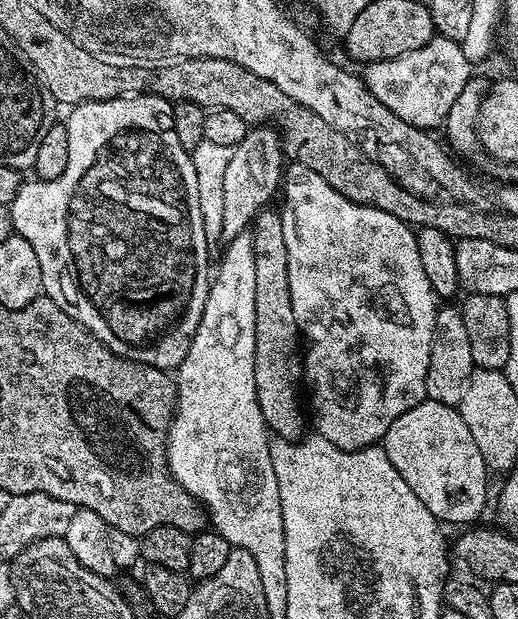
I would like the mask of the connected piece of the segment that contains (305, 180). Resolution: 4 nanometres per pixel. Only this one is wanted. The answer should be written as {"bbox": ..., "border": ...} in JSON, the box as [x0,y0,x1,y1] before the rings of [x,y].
{"bbox":[280,162,438,450],"border":[[[288,162],[284,167],[284,176],[282,179],[282,198],[284,194],[284,210],[280,214],[282,220],[282,236],[286,236],[286,260],[288,261],[288,271],[290,272],[290,304],[294,304],[294,320],[298,324],[303,341],[306,343],[306,353],[302,358],[302,374],[306,379],[306,390],[312,393],[312,410],[310,406],[310,422],[314,425],[315,433],[322,435],[326,440],[330,440],[330,444],[334,444],[343,450],[361,450],[367,446],[375,447],[377,443],[384,437],[384,433],[390,428],[390,424],[394,424],[394,420],[398,420],[398,416],[402,416],[402,412],[406,412],[410,408],[414,408],[419,402],[425,401],[426,398],[426,372],[430,368],[430,344],[432,337],[436,335],[436,311],[438,309],[438,299],[436,294],[430,288],[430,280],[426,280],[426,272],[422,272],[422,260],[418,260],[418,244],[416,243],[416,230],[406,225],[402,220],[398,220],[398,216],[390,216],[390,212],[382,212],[378,208],[370,208],[363,206],[357,202],[346,200],[346,196],[342,196],[342,192],[334,192],[334,188],[330,188],[330,184],[326,184],[326,180],[322,180],[322,176],[318,176],[318,172],[306,168],[297,162]]]}

